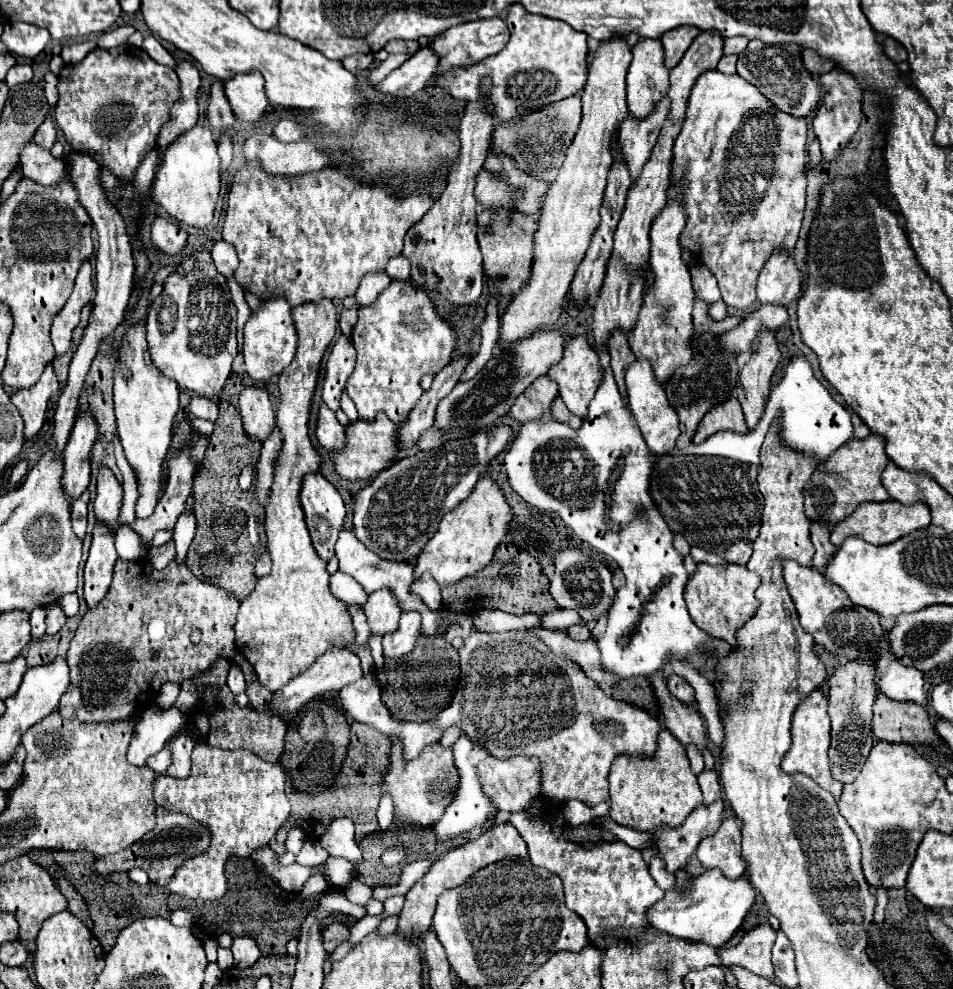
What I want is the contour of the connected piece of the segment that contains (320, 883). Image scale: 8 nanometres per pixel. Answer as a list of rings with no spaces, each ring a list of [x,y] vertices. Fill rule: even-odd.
[[[317,873],[310,877],[303,885],[300,895],[303,899],[310,898],[312,895],[323,892],[328,888],[328,884],[321,874]]]

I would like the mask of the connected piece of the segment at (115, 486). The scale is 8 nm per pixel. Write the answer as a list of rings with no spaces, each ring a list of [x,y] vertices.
[[[100,464],[98,476],[96,476],[96,500],[94,500],[94,512],[96,520],[108,524],[112,530],[120,526],[118,522],[118,508],[122,500],[122,486],[118,484],[114,472]]]

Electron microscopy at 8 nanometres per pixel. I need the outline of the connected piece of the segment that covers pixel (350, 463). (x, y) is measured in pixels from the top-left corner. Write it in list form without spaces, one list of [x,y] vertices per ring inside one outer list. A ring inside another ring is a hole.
[[[380,412],[376,416],[376,420],[356,420],[344,426],[344,434],[346,434],[346,446],[340,450],[332,450],[332,464],[336,468],[336,472],[342,478],[348,480],[370,480],[374,478],[380,470],[388,468],[392,464],[392,460],[396,458],[396,438],[394,438],[394,430],[396,424],[384,414]]]

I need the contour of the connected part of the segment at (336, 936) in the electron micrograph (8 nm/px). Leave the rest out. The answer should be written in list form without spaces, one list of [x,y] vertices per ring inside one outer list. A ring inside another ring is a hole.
[[[334,920],[332,924],[328,924],[324,928],[324,950],[326,952],[334,952],[336,946],[342,944],[344,940],[348,940],[348,938],[350,938],[348,926],[342,924],[342,922],[338,922],[338,920]]]

